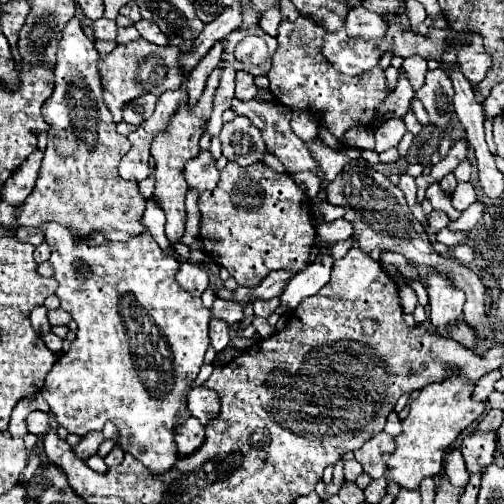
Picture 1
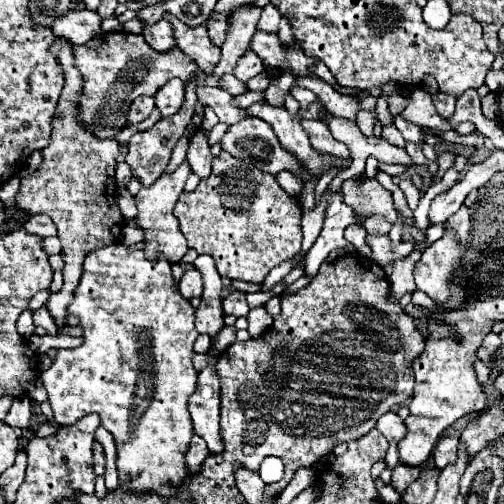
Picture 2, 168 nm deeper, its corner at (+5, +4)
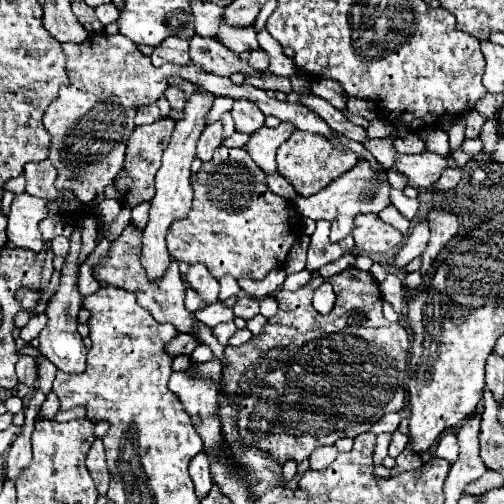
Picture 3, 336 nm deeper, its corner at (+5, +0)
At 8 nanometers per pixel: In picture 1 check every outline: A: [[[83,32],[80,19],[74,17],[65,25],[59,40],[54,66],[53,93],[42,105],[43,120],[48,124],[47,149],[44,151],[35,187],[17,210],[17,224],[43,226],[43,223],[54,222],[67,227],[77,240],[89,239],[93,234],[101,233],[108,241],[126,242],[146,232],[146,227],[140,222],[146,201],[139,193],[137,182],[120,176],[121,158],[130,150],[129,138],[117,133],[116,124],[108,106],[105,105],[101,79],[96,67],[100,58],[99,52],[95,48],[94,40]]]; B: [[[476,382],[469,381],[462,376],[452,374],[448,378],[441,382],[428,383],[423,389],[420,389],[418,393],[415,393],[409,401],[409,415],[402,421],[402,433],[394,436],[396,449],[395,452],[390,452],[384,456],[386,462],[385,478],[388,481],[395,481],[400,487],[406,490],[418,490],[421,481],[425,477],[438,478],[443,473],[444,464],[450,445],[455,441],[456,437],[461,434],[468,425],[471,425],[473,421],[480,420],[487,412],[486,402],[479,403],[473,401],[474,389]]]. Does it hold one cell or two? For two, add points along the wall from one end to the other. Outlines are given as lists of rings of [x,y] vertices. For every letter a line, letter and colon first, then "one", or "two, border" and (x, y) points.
A: one
B: one

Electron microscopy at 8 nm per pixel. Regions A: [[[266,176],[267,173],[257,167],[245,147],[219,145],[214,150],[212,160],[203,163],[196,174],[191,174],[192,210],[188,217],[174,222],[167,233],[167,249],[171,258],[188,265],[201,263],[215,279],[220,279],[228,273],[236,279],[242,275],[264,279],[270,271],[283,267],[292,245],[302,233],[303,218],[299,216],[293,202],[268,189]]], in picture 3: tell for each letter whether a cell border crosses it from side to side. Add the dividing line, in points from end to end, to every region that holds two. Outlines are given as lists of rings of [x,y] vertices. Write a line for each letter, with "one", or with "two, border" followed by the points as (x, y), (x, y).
A: one

